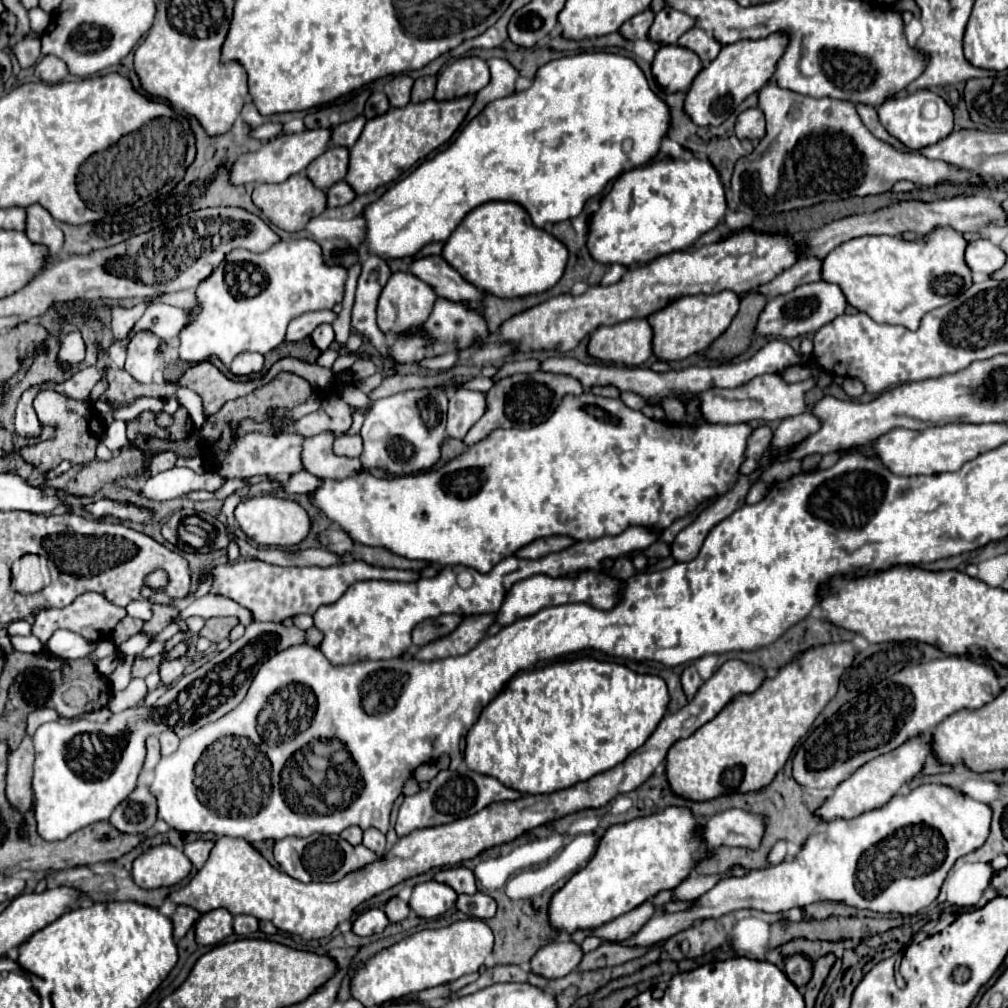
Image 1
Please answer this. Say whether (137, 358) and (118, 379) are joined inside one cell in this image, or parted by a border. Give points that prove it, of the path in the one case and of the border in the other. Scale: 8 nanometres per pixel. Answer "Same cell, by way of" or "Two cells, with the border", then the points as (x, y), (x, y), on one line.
Two cells, with the border (125, 369), (140, 384), (149, 384), (156, 381)

